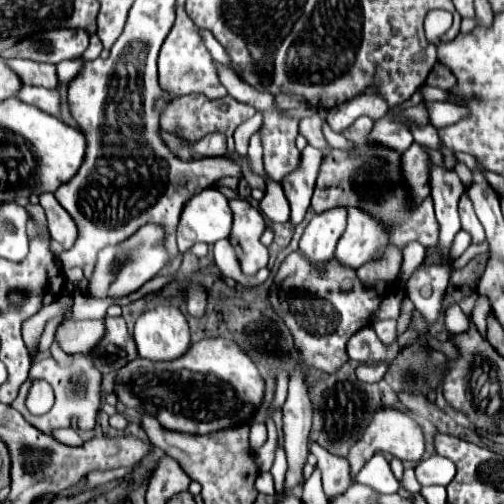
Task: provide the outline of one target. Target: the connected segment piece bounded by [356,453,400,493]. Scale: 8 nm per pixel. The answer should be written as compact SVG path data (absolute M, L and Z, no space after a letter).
M376 453L376 455L362 467L362 471L360 471L358 477L356 477L356 483L370 485L370 487L374 487L376 491L382 491L382 493L396 493L396 491L400 489L398 479L396 479L394 473L390 471L390 465L388 465L388 461L384 459L382 453Z

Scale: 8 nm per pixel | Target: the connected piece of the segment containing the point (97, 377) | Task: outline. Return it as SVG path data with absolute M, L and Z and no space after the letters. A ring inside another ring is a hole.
M72 355L72 365L70 367L60 367L56 363L54 357L42 357L38 361L32 363L32 369L30 369L30 381L22 383L20 385L20 391L18 391L18 397L12 401L12 407L22 413L22 417L34 425L38 431L44 431L44 433L52 433L56 429L62 429L62 427L72 427L76 425L78 429L82 431L92 431L94 425L96 425L96 415L98 415L98 409L100 409L100 381L102 381L102 373L94 367L94 359L90 355ZM32 379L44 379L52 385L54 389L54 395L56 395L56 403L54 407L46 413L46 415L32 415L26 405L24 405L24 399L26 399L26 393L28 393L28 387L30 387L30 381Z

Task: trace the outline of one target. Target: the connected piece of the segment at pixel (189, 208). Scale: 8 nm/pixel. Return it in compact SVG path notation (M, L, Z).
M206 187L198 195L192 195L180 215L178 223L178 247L180 253L188 251L194 243L216 243L230 235L232 211L228 199L218 187Z

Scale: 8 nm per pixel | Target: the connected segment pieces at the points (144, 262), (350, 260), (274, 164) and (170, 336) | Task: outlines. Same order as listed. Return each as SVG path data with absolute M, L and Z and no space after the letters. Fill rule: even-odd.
M156 225L142 227L136 235L126 239L120 245L106 247L98 255L98 263L94 275L90 279L88 293L92 297L122 297L132 291L138 291L146 281L150 281L158 271L168 263L168 255L164 249L164 231Z
M350 207L348 209L348 225L344 235L336 247L336 259L348 267L358 269L372 255L388 245L388 227L372 213Z
M214 61L216 69L218 69L218 77L220 77L220 83L228 89L228 93L234 93L238 101L246 101L250 103L252 107L256 107L260 113L262 113L262 127L260 127L260 139L262 139L262 149L264 149L264 167L266 167L266 173L274 179L274 181L282 181L284 175L288 175L290 171L294 171L294 167L298 165L298 159L300 159L300 151L296 149L294 145L294 139L298 135L298 119L296 117L288 117L284 109L276 107L276 101L270 93L262 93L262 91L256 91L254 87L250 87L246 81L242 81L240 77L236 77L236 73Z
M158 305L142 313L134 327L138 355L150 361L170 361L190 347L190 329L184 313L174 305Z

